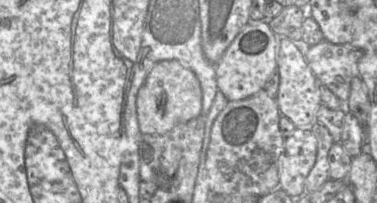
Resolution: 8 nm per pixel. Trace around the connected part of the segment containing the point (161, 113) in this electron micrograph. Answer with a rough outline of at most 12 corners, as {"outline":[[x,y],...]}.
{"outline":[[154,65],[136,99],[142,134],[160,135],[202,112],[196,75]]}

